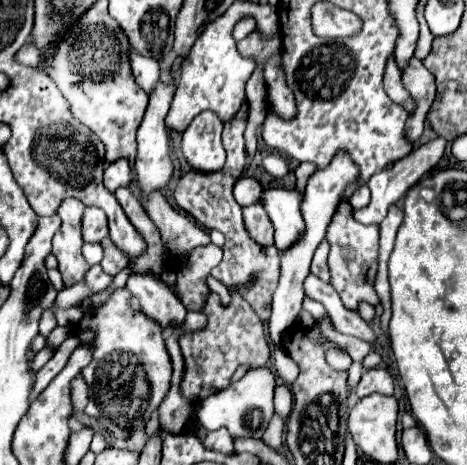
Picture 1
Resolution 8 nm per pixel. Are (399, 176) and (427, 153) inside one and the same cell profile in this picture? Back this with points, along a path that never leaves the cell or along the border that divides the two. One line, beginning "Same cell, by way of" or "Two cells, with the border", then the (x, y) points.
Same cell, by way of (409, 162)

